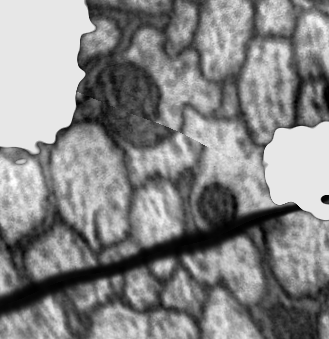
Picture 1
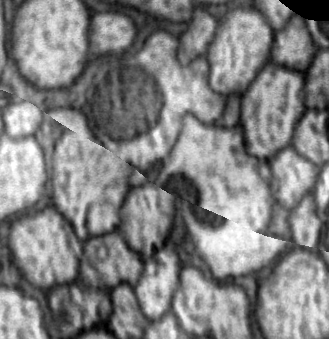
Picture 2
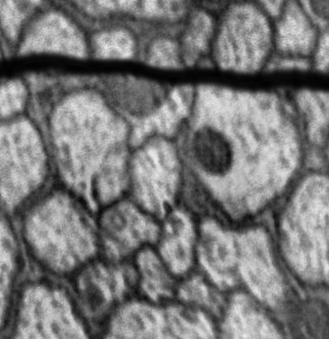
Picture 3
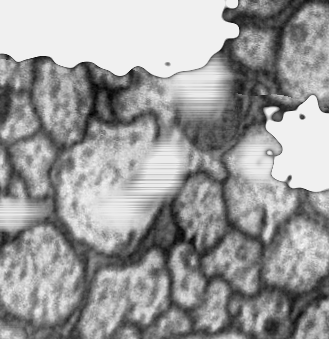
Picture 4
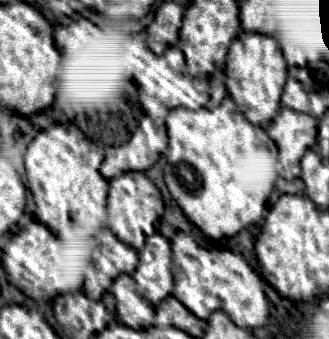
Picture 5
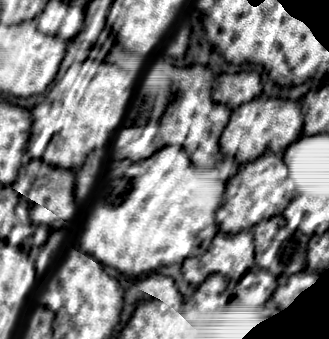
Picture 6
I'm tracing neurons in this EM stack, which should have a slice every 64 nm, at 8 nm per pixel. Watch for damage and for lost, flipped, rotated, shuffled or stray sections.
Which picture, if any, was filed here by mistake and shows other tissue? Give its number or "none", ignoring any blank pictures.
none

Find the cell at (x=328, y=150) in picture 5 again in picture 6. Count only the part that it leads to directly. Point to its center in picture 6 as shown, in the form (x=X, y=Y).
(x=258, y=286)

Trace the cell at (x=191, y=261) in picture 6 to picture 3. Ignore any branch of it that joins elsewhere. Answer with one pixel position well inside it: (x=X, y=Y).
(x=318, y=108)

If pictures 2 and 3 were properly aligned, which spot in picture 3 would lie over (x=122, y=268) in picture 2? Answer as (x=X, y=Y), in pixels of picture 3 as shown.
(x=140, y=232)

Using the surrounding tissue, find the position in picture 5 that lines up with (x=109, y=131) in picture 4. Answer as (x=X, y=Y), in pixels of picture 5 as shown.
(x=213, y=114)

